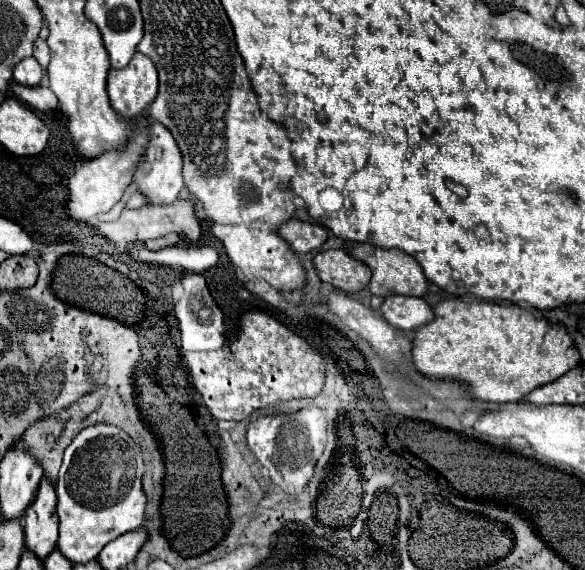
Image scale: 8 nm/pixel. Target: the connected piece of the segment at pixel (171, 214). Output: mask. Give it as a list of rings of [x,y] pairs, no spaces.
[[[178,198],[174,200],[172,208],[170,204],[162,204],[162,206],[144,204],[142,208],[136,208],[136,210],[126,208],[116,222],[110,222],[110,224],[100,222],[98,230],[112,242],[123,245],[132,242],[146,242],[150,238],[160,238],[160,236],[166,236],[168,232],[176,232],[180,236],[186,236],[190,242],[196,242],[200,238],[200,218],[196,216],[196,206],[192,200]]]

